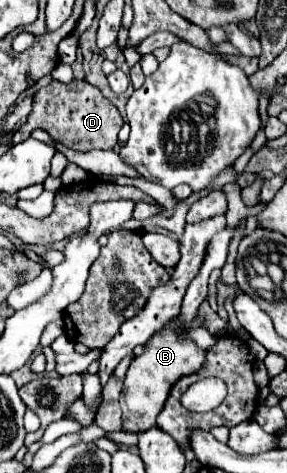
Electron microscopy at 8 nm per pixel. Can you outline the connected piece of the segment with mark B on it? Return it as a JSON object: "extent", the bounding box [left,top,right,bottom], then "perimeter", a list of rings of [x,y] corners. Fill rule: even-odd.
{"extent":[119,329,205,433],"perimeter":[[[187,329],[183,331],[167,331],[167,335],[155,333],[145,345],[145,351],[135,357],[129,365],[129,371],[125,375],[123,395],[119,399],[123,409],[123,431],[127,433],[139,433],[147,431],[155,425],[155,419],[159,411],[163,409],[163,403],[167,401],[167,395],[173,387],[173,383],[179,381],[183,375],[193,375],[203,367],[205,363],[205,349],[199,349],[191,339],[185,337]]]}

